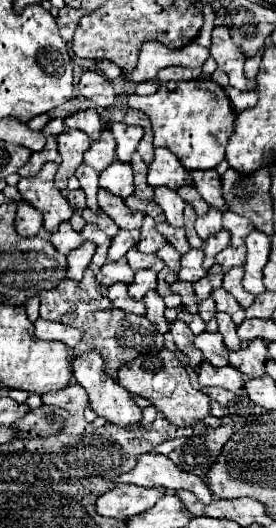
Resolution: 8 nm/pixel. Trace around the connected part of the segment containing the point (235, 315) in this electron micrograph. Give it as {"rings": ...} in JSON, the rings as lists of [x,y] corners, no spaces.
{"rings":[[[216,288],[214,294],[212,294],[212,298],[216,300],[216,310],[218,312],[228,312],[236,324],[242,324],[242,320],[244,320],[244,308],[238,306],[238,302],[228,294],[228,290]]]}

